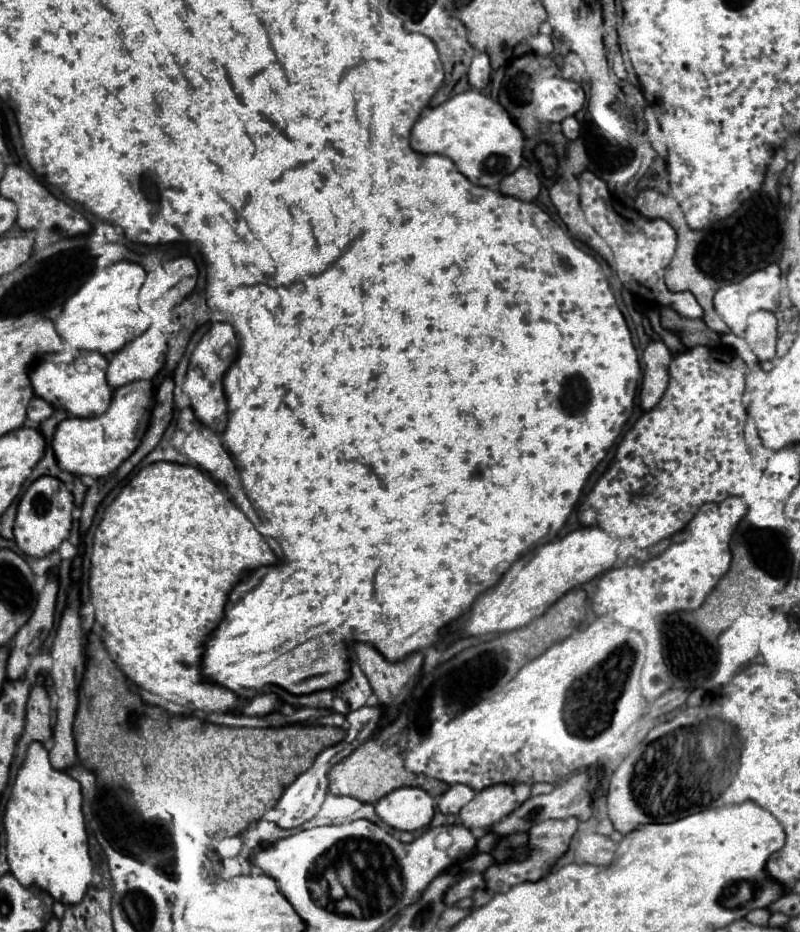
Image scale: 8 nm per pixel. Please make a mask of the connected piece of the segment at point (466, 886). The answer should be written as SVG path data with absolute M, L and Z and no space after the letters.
M481 873L465 875L451 889L447 889L447 905L455 905L459 899L471 897L475 889L483 889L483 887L485 887L485 881L483 881Z

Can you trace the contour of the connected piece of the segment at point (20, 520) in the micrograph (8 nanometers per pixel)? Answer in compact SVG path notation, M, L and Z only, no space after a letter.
M51 475L39 477L25 491L17 507L17 519L15 519L13 533L15 533L15 541L19 549L29 557L45 557L51 551L55 551L69 537L71 523L73 523L71 511L73 511L73 495L65 487L65 483Z

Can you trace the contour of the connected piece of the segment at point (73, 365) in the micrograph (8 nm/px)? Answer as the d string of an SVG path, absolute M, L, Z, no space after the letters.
M65 349L61 353L49 353L39 359L31 371L31 383L37 397L47 399L55 409L63 409L75 417L95 417L107 411L111 403L111 387L105 379L107 357L97 351Z

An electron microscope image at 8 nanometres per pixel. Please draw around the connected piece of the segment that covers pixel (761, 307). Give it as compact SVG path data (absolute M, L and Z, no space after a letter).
M769 263L765 269L757 269L741 281L733 281L721 286L714 295L713 304L719 317L731 329L731 333L741 335L747 317L755 311L775 313L779 309L779 297L781 297L781 269L777 263Z

